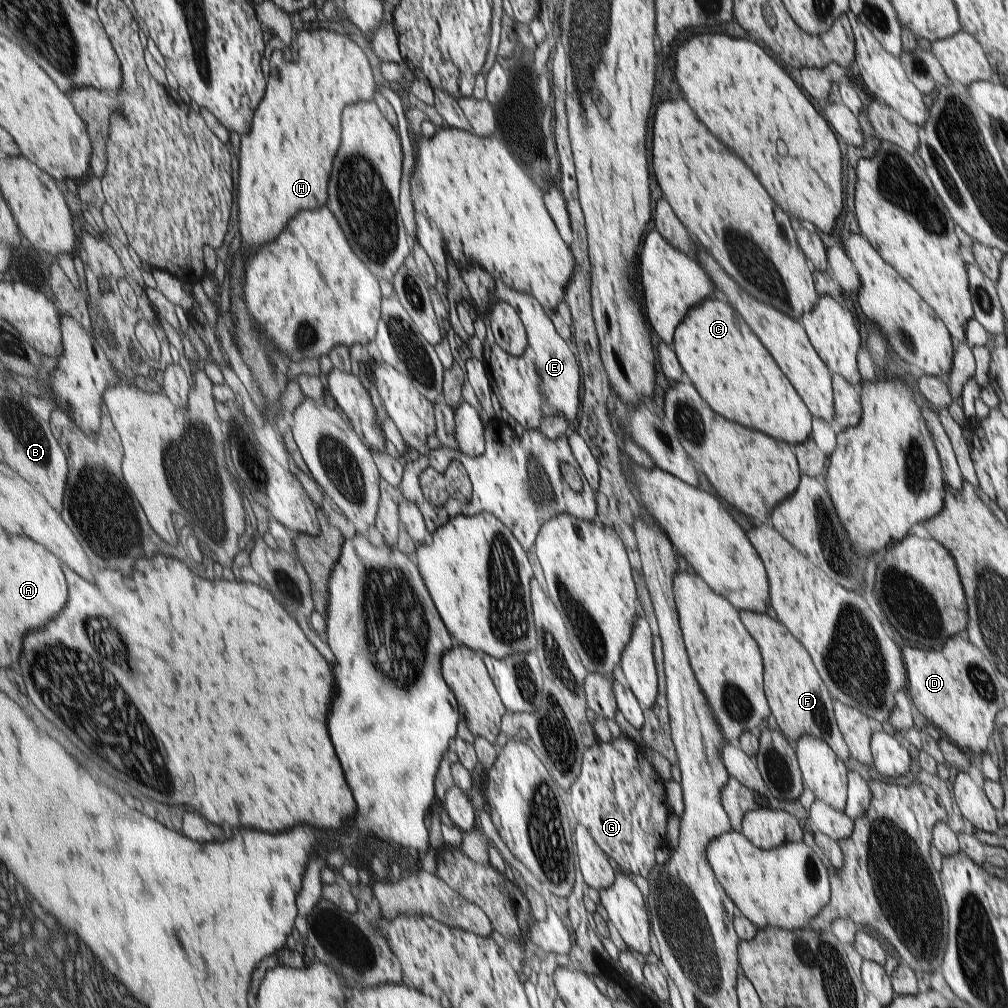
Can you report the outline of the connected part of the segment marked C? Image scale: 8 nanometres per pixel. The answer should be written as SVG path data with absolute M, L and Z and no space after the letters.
M712 297L702 300L699 306L692 306L675 329L672 344L684 379L699 386L699 394L707 398L707 406L711 406L711 410L715 410L716 414L732 423L783 441L791 447L808 440L809 430L812 430L809 428L809 410L771 355L729 303Z

